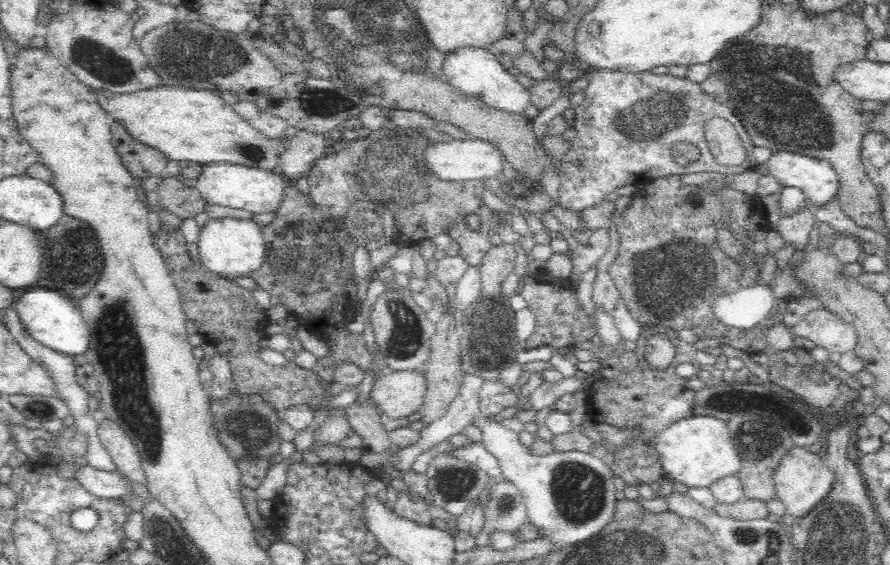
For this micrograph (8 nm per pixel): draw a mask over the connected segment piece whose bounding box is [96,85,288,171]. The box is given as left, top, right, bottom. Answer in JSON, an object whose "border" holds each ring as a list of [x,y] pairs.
{"border":[[[154,86],[148,90],[136,90],[128,94],[118,94],[106,90],[96,94],[98,104],[112,118],[136,139],[136,141],[160,151],[167,160],[190,160],[206,163],[230,163],[250,168],[260,168],[272,171],[277,168],[278,154],[286,150],[288,138],[284,136],[280,141],[272,141],[260,135],[256,129],[248,125],[242,117],[220,95],[209,90],[194,90],[177,86]]]}

